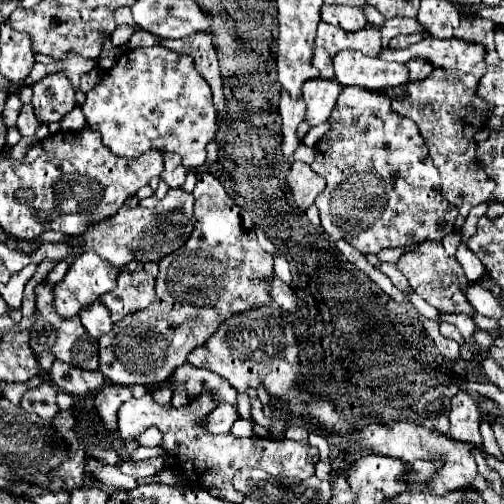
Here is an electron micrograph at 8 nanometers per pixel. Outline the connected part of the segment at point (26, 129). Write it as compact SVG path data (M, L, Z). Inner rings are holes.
M26 104L26 106L22 108L22 112L20 112L20 116L18 116L18 122L16 122L18 132L22 134L22 138L26 138L26 136L34 136L36 130L38 130L40 126L42 126L42 122L34 116L32 106Z

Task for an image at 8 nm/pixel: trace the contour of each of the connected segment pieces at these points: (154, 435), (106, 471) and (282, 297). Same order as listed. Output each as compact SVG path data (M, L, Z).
M146 430L144 434L140 434L138 438L136 438L136 442L140 444L140 446L158 446L160 442L162 442L162 434L160 434L160 430Z
M88 460L86 472L88 472L88 476L96 478L104 488L124 488L124 490L138 488L138 480L132 476L124 476L118 470L118 466L106 466L98 460Z
M272 276L270 286L268 286L268 292L270 292L270 296L274 298L274 302L276 302L282 310L288 310L288 312L294 310L294 306L296 306L296 294L294 294L294 290L292 290L286 282L282 282L278 276Z

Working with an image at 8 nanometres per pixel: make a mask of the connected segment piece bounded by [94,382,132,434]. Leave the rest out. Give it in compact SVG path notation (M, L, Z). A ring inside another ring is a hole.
M106 382L94 398L94 410L100 416L100 422L112 432L116 434L116 412L122 406L122 402L126 402L128 398L132 398L132 392L128 386L122 384L112 384Z

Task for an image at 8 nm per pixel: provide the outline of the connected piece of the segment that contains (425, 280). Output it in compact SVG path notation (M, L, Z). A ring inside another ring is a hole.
M424 242L418 244L418 248L408 250L398 260L398 270L408 278L414 292L418 292L420 298L424 298L428 304L436 306L444 314L468 314L474 316L474 308L466 298L464 288L468 286L468 278L462 272L460 264L454 256L448 256L442 248L442 242Z

